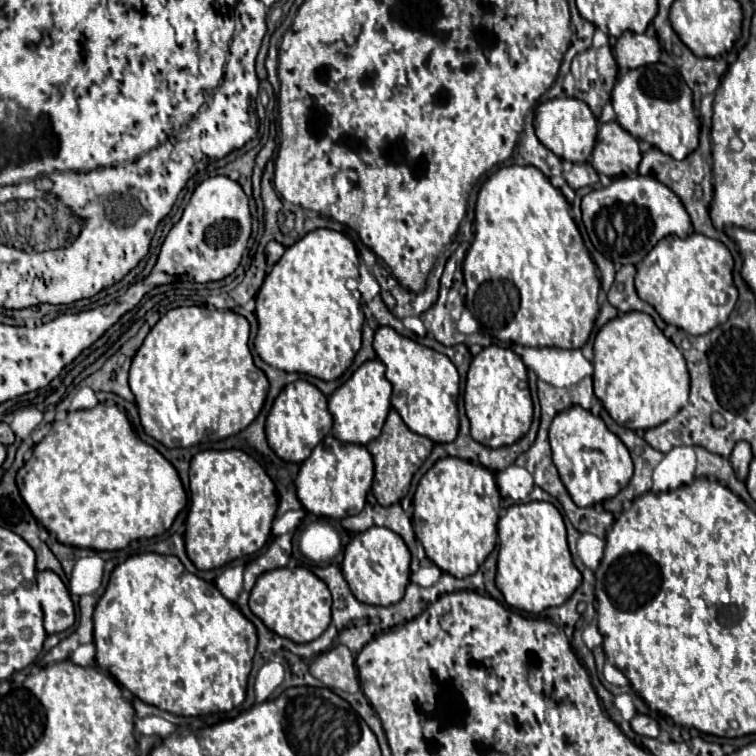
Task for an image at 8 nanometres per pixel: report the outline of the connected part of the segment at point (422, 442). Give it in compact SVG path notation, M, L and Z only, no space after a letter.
M392 409L390 415L388 415L388 419L386 419L386 423L384 423L384 429L382 429L380 437L374 439L374 441L370 441L366 447L372 453L374 465L376 465L372 493L374 493L374 497L378 499L380 505L386 505L388 507L392 503L398 503L408 493L412 475L420 469L420 465L424 463L424 459L432 453L434 443L428 437L422 437L418 433L412 433L404 425L404 421L398 415L398 411Z

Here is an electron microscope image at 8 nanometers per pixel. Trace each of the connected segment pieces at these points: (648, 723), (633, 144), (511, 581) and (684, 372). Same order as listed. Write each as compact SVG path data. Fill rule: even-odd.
M636 715L630 723L632 723L632 729L634 729L638 735L652 737L652 739L656 739L656 737L660 735L658 723L656 723L652 717L648 717L648 715Z
M616 121L602 123L592 152L592 167L608 177L635 173L642 159L639 142Z
M532 501L532 503L510 505L508 511L498 521L498 539L500 539L500 555L498 555L496 585L502 591L502 595L510 607L526 611L526 613L540 613L546 607L562 605L580 585L582 575L576 569L570 549L568 549L564 519L552 503Z
M642 311L610 319L594 341L594 393L614 421L628 429L650 429L668 421L688 401L688 369L678 347Z

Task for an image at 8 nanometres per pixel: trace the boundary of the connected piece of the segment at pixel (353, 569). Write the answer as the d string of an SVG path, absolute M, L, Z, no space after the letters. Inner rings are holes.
M374 527L356 535L346 545L342 573L358 601L370 605L392 605L404 597L404 589L410 581L410 551L398 533Z

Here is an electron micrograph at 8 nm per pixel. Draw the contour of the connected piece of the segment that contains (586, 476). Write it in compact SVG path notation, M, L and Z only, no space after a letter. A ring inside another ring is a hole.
M582 407L564 409L554 417L550 427L550 445L560 479L578 507L588 507L614 497L628 485L634 473L626 445L622 445L622 441L618 441L618 437L608 431L600 417Z

